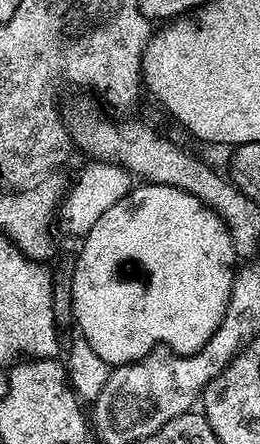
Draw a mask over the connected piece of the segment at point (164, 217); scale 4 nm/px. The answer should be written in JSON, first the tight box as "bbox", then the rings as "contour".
{"bbox":[70,182,236,366],"contour":[[[146,182],[141,186],[143,188],[135,187],[123,200],[117,200],[116,206],[104,210],[101,221],[96,222],[91,232],[87,234],[81,253],[73,261],[74,277],[70,280],[70,308],[74,311],[74,320],[78,323],[79,330],[82,331],[79,332],[81,339],[86,340],[88,346],[92,346],[92,350],[96,350],[96,354],[100,354],[100,358],[104,358],[104,362],[111,366],[117,366],[117,364],[129,366],[139,363],[147,359],[153,353],[150,351],[160,347],[161,344],[166,348],[171,348],[173,351],[171,353],[179,356],[192,356],[201,352],[207,342],[222,327],[222,319],[226,317],[226,308],[230,304],[230,295],[236,275],[236,269],[234,269],[236,253],[232,238],[228,234],[224,222],[208,205],[201,204],[192,194],[170,185]]]}

